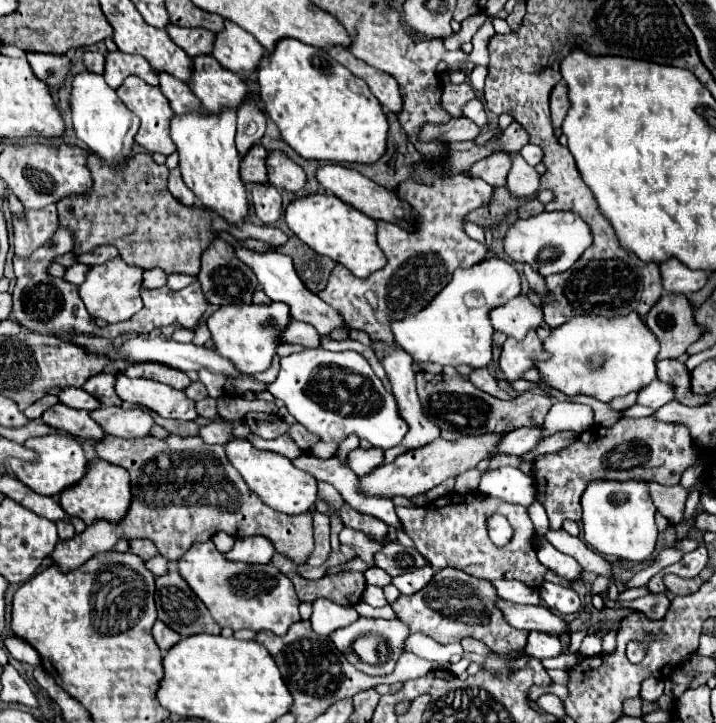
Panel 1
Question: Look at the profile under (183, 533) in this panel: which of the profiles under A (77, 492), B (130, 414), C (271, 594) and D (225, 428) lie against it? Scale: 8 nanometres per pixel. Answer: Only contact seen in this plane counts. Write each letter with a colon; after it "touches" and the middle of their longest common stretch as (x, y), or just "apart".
A: touches (130, 491)
B: touches (126, 438)
C: touches (190, 548)
D: touches (209, 443)

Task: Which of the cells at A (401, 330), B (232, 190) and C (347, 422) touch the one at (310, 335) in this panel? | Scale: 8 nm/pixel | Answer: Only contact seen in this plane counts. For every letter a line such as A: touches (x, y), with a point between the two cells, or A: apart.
A: apart
B: apart
C: touches (311, 348)

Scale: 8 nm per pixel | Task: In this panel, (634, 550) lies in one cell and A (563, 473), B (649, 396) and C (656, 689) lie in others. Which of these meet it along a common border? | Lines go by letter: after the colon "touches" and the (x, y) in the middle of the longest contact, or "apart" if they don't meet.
A: touches (607, 479)
B: apart
C: apart

